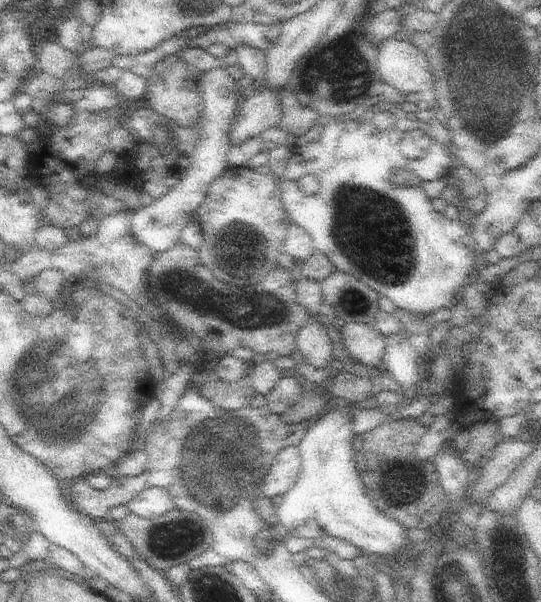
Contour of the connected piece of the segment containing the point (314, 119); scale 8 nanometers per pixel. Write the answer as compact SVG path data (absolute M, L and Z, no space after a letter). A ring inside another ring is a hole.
M286 86L284 90L280 90L280 96L282 96L282 116L280 116L280 124L278 124L280 130L290 132L294 136L302 136L312 126L316 126L318 122L322 122L316 110L300 106L300 102L294 96L294 92L292 92L290 86Z

